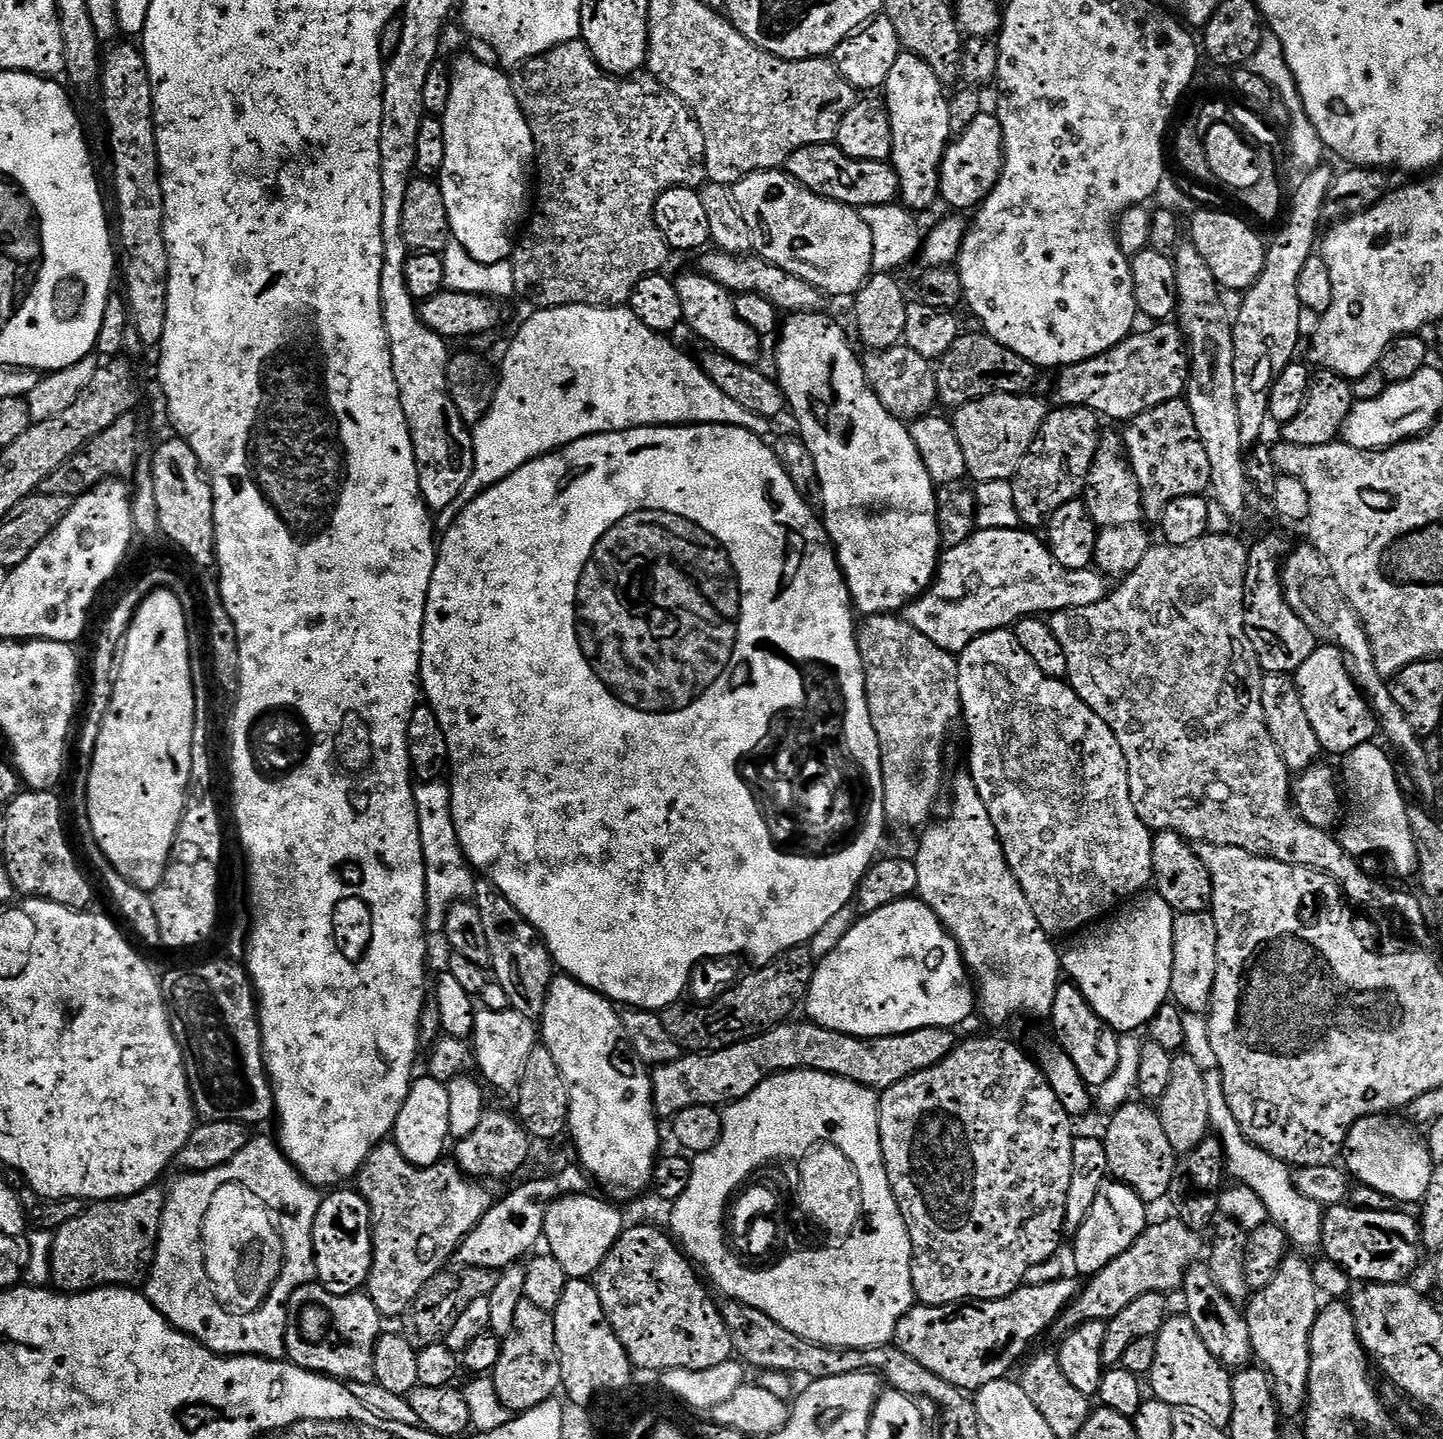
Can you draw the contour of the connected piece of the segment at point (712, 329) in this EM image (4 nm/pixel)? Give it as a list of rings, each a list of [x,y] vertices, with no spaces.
[[[699,270],[684,272],[675,277],[674,283],[678,299],[682,302],[683,323],[700,340],[705,340],[708,346],[714,346],[715,351],[734,358],[734,362],[759,365],[760,344],[762,338],[758,330],[754,330],[742,318],[738,318],[738,310],[734,310],[733,293],[711,280]]]

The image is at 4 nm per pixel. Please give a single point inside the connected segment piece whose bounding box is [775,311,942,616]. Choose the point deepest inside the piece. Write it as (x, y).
(878, 501)

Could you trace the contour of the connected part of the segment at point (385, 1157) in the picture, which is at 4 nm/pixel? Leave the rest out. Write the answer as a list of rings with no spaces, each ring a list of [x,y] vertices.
[[[381,1142],[370,1153],[356,1173],[354,1184],[360,1196],[366,1198],[372,1214],[372,1269],[368,1275],[366,1294],[380,1311],[381,1317],[403,1317],[414,1298],[418,1298],[422,1286],[426,1286],[434,1274],[449,1267],[464,1237],[470,1235],[491,1210],[494,1195],[487,1188],[487,1183],[476,1178],[469,1179],[454,1162],[431,1164],[425,1168],[406,1162],[402,1150],[398,1150],[394,1142]]]

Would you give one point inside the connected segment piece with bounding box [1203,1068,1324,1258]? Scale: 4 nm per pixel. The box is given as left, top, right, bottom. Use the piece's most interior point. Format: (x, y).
(1301, 1218)

